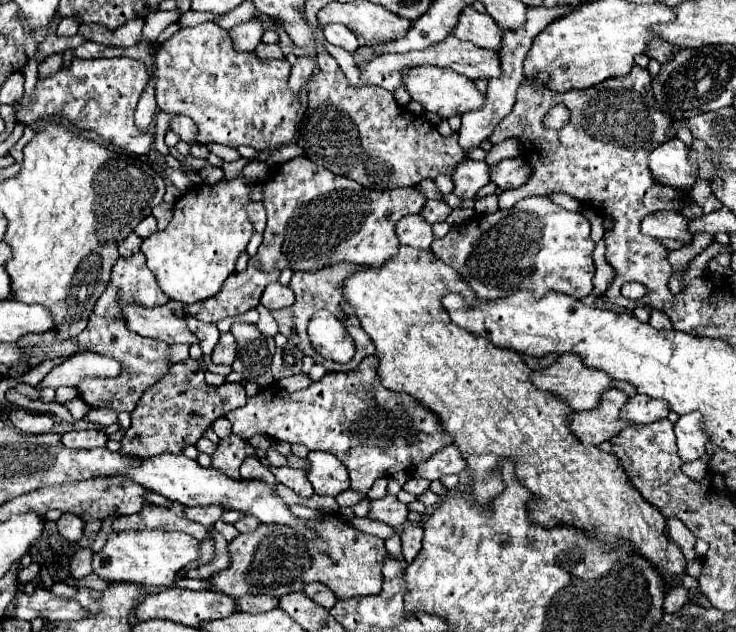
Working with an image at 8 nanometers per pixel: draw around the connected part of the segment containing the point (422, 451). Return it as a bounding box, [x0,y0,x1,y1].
[226,356,454,494]

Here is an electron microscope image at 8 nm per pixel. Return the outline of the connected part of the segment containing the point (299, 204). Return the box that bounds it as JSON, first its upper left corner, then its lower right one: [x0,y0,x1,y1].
[184,156,428,322]

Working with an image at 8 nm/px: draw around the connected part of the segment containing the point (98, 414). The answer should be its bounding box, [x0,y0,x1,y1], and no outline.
[84,408,118,426]

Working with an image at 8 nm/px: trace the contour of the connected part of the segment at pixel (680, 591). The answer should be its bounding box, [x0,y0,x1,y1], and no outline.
[663,586,689,613]

